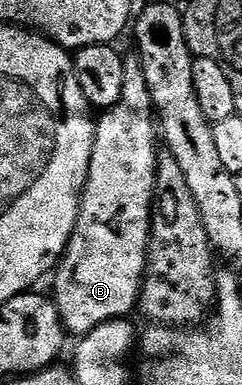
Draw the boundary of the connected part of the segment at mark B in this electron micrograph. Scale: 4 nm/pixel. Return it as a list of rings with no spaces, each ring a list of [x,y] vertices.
[[[131,56],[125,59],[124,68],[124,92],[120,92],[120,100],[111,110],[101,111],[94,128],[94,143],[92,144],[92,160],[90,161],[90,171],[86,177],[86,187],[82,189],[82,203],[78,209],[78,223],[72,232],[70,242],[66,245],[66,252],[62,256],[53,271],[54,294],[52,301],[58,310],[58,315],[62,321],[62,329],[67,335],[78,334],[85,336],[88,332],[95,330],[100,324],[111,322],[117,318],[130,316],[138,306],[138,296],[142,293],[142,277],[146,271],[146,253],[148,252],[148,240],[150,239],[150,205],[154,199],[154,173],[158,167],[158,151],[160,149],[160,130],[156,125],[156,111],[154,101],[150,95],[150,89],[146,83],[146,77],[142,71],[141,61],[137,57]]]

